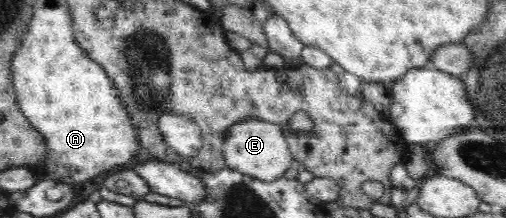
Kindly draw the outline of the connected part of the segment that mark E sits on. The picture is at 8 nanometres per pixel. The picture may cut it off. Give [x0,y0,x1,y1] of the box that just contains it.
[221,118,294,182]

